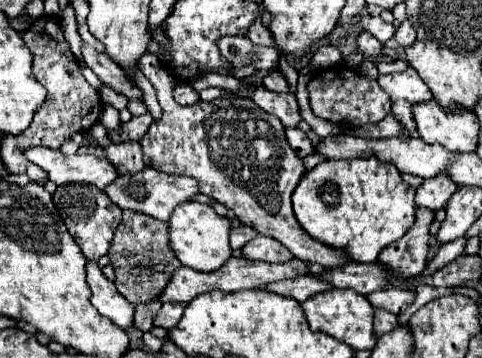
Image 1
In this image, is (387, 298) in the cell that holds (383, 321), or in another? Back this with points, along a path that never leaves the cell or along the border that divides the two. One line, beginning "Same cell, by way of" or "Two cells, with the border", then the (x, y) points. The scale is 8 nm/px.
Two cells, with the border (375, 310), (389, 311), (397, 316)

